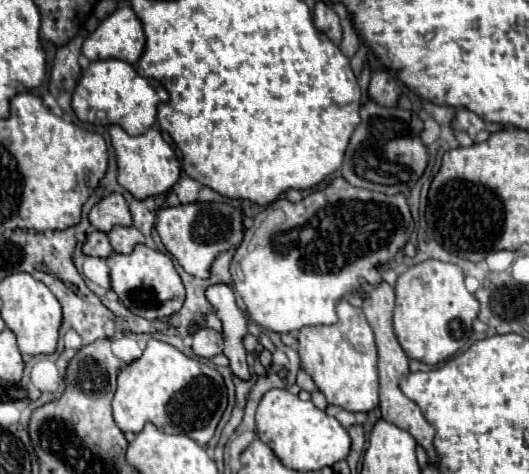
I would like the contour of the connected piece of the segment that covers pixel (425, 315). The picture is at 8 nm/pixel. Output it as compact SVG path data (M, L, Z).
M427 259L423 263L417 263L399 275L395 283L395 295L397 295L397 301L395 301L395 313L393 313L393 327L399 339L399 345L403 347L409 359L417 359L427 365L437 365L449 359L451 355L455 355L461 347L465 347L465 343L471 337L473 319L479 313L479 301L465 289L463 271L457 265L443 263L437 259Z

